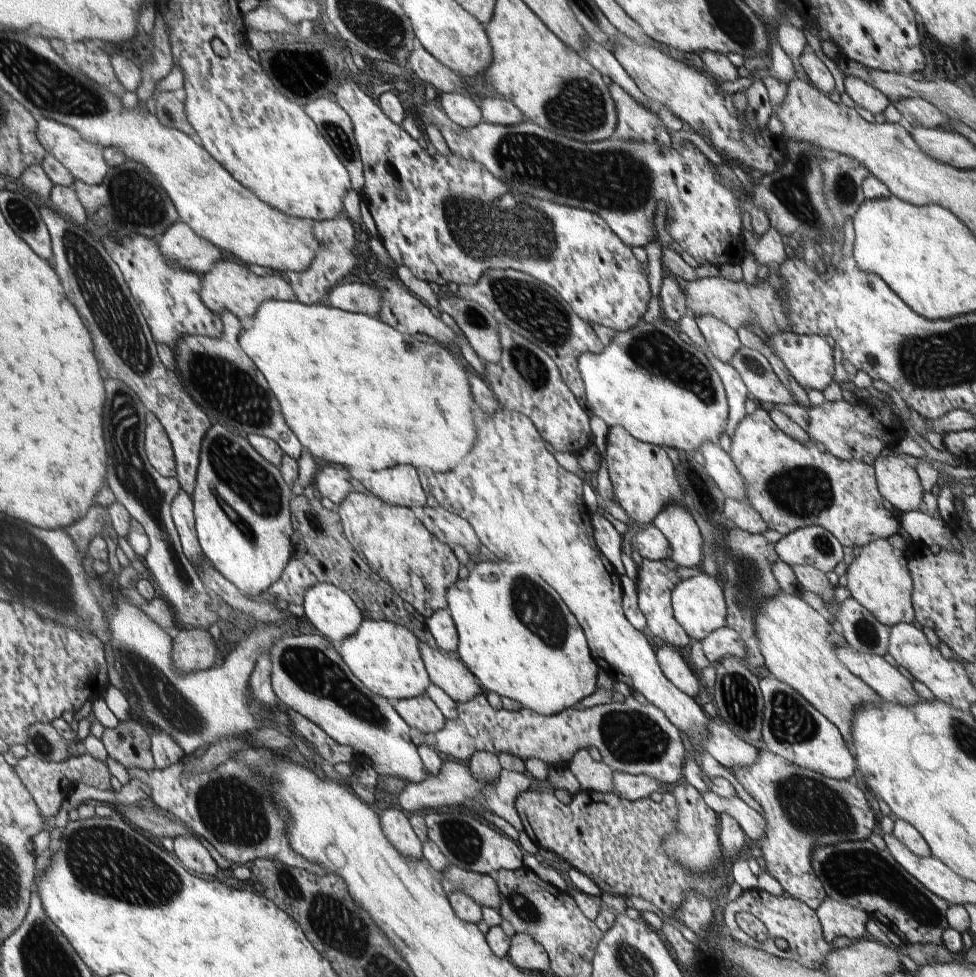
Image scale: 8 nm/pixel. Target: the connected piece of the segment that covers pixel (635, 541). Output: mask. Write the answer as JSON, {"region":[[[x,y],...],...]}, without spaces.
{"region":[[[654,526],[646,529],[640,528],[630,541],[632,542],[632,548],[644,559],[662,561],[670,556],[668,538]]]}

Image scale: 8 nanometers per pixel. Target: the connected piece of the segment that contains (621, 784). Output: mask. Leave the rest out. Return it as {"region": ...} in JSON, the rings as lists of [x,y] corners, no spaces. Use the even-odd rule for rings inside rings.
{"region":[[[614,771],[612,782],[614,790],[610,790],[610,793],[630,801],[650,797],[652,792],[664,791],[669,787],[652,776],[632,775],[620,771]]]}

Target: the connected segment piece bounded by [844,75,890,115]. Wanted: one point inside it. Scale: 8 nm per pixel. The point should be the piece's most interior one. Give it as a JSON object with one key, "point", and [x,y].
{"point":[866,96]}

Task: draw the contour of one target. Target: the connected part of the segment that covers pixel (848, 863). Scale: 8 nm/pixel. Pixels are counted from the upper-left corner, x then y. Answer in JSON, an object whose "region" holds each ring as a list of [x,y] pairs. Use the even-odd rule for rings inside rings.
{"region":[[[869,839],[818,846],[812,852],[812,868],[827,896],[866,912],[888,927],[903,943],[942,944],[944,930],[949,928],[946,910],[950,904],[915,880],[887,849],[878,850]]]}

